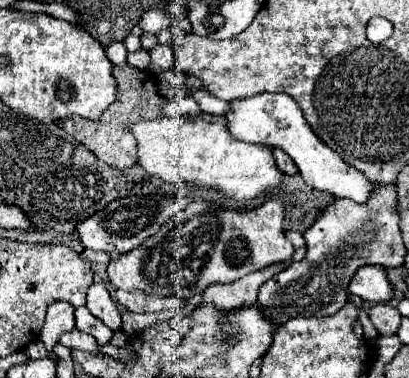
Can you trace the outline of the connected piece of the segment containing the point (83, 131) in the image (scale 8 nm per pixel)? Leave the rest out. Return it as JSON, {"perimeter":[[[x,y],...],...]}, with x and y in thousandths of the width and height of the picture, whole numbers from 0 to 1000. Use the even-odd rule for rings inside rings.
{"perimeter":[[[284,172],[279,177],[279,204],[289,220],[289,262],[249,299],[240,320],[215,320],[181,310],[171,320],[147,325],[147,336],[186,362],[200,384],[210,384],[235,415],[244,415],[254,431],[269,442],[298,452],[313,442],[337,437],[337,410],[333,410],[333,373],[328,357],[318,352],[318,331],[347,320],[347,315],[386,315],[401,310],[391,283],[406,278],[406,257],[386,246],[386,225],[377,220],[377,198],[362,188],[342,188],[318,172]]]}

